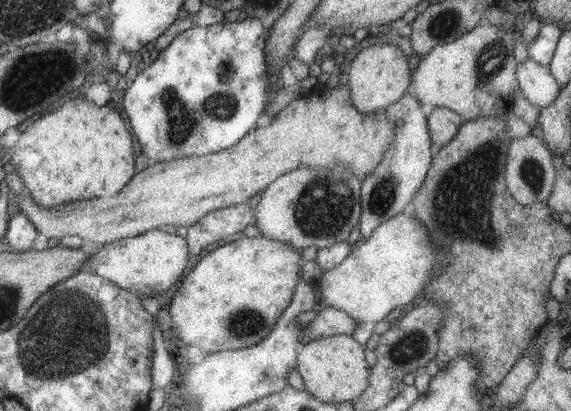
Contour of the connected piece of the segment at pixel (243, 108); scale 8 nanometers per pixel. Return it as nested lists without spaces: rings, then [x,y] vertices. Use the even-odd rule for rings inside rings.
[[[245,17],[242,22],[221,21],[208,27],[193,25],[189,29],[177,34],[163,50],[158,52],[155,60],[147,68],[135,75],[135,78],[128,84],[124,91],[122,104],[123,110],[127,114],[127,122],[133,129],[133,134],[137,138],[143,154],[150,163],[167,162],[174,158],[201,156],[213,154],[235,144],[244,134],[247,134],[257,126],[256,120],[264,106],[273,98],[274,93],[282,87],[279,74],[269,74],[266,59],[264,58],[263,47],[265,46],[265,32],[259,19]]]

